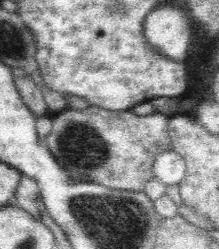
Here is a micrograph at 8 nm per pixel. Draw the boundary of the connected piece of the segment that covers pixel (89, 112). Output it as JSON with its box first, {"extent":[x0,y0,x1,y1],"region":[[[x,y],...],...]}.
{"extent":[43,104,170,192],"region":[[[91,104],[85,109],[67,106],[53,116],[51,133],[44,137],[43,142],[47,144],[49,152],[61,167],[64,167],[75,180],[83,176],[89,181],[111,189],[143,192],[145,183],[153,178],[152,167],[155,158],[170,149],[168,118],[167,113],[157,111],[151,115],[137,116],[131,110],[116,112]]]}

